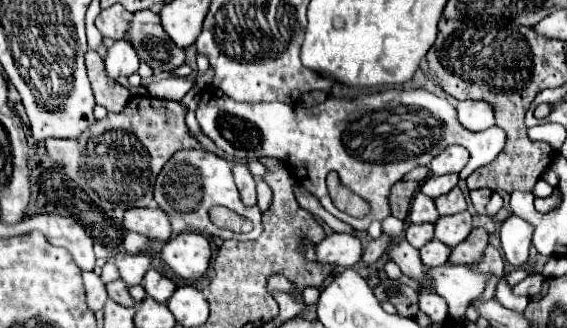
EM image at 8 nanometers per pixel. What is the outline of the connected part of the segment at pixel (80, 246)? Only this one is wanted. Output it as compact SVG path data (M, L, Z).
M33 215L23 219L19 223L21 233L27 233L31 229L41 231L51 245L65 247L81 271L93 271L95 269L95 253L93 253L93 239L87 235L87 231L71 217L61 215Z

